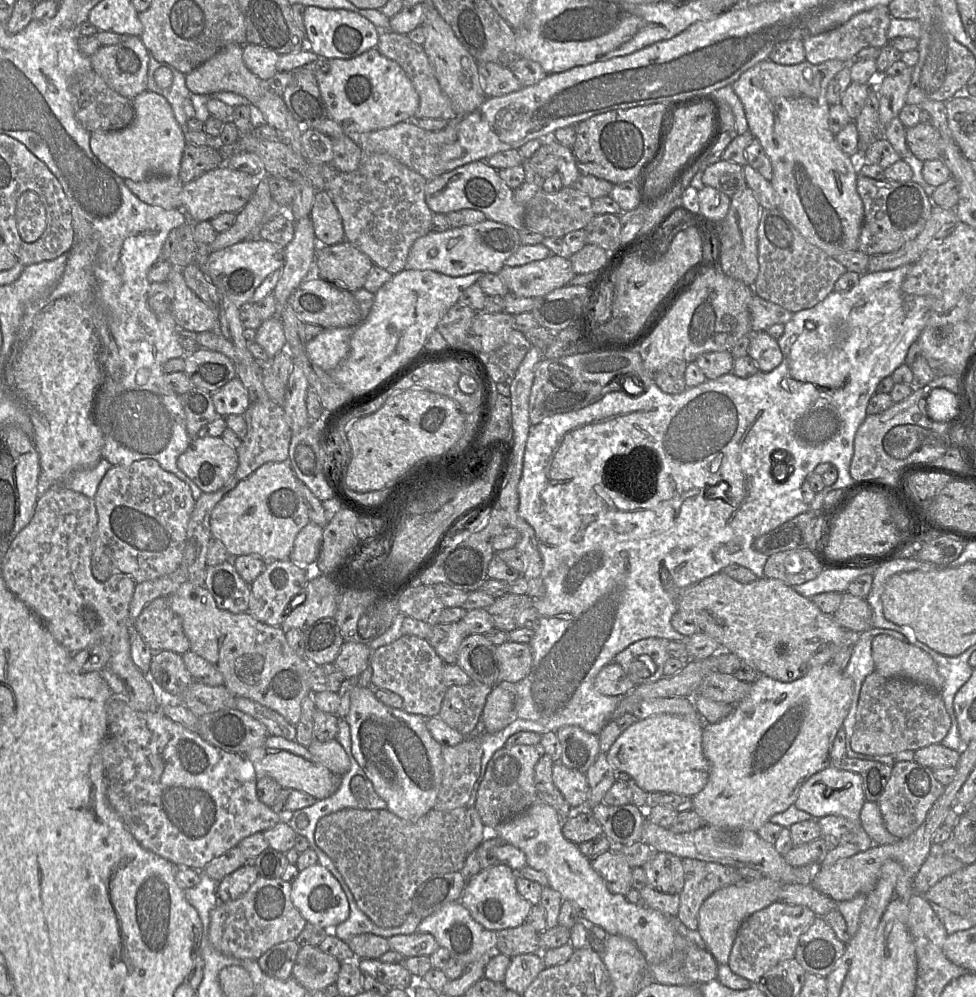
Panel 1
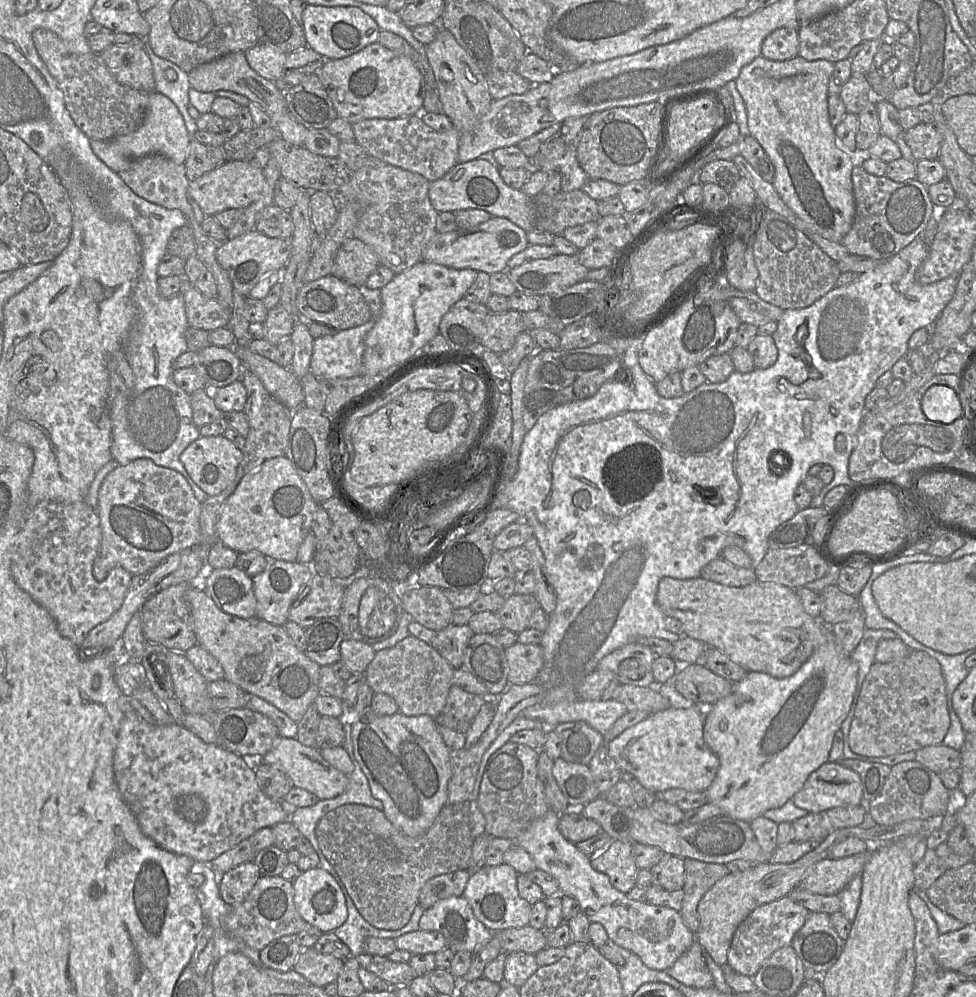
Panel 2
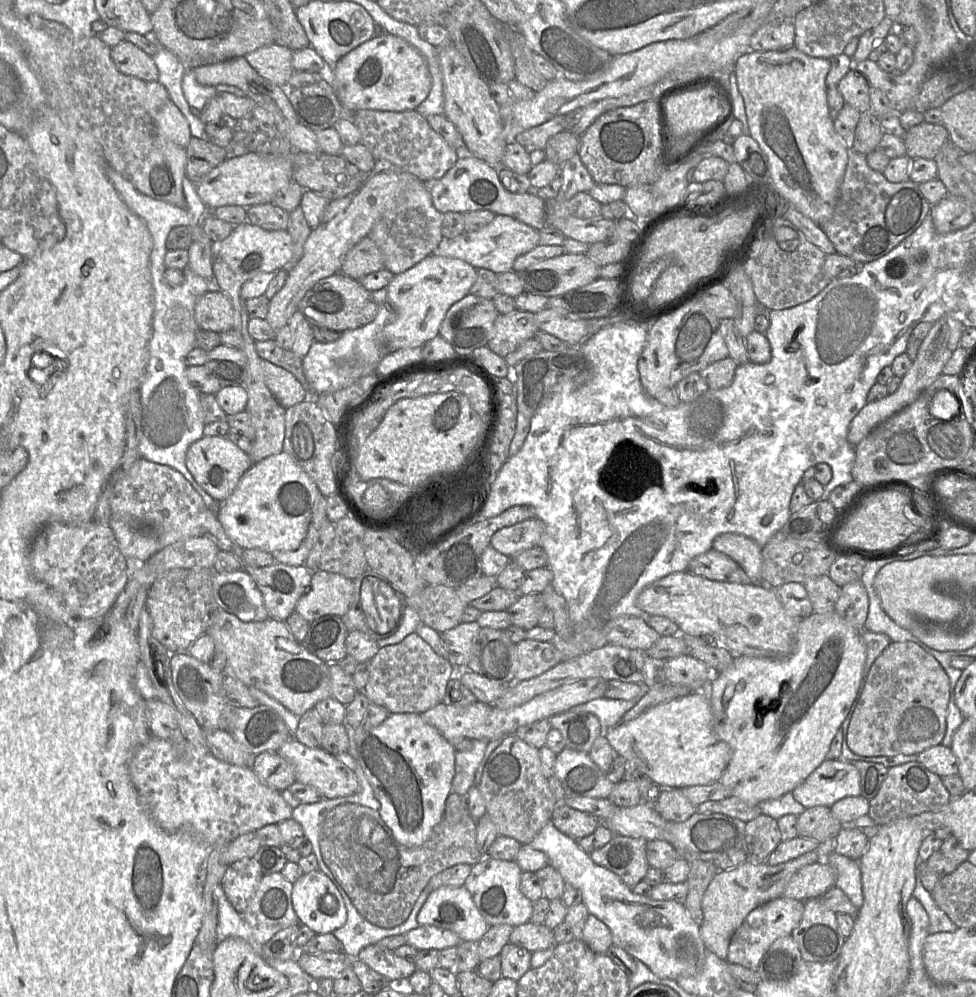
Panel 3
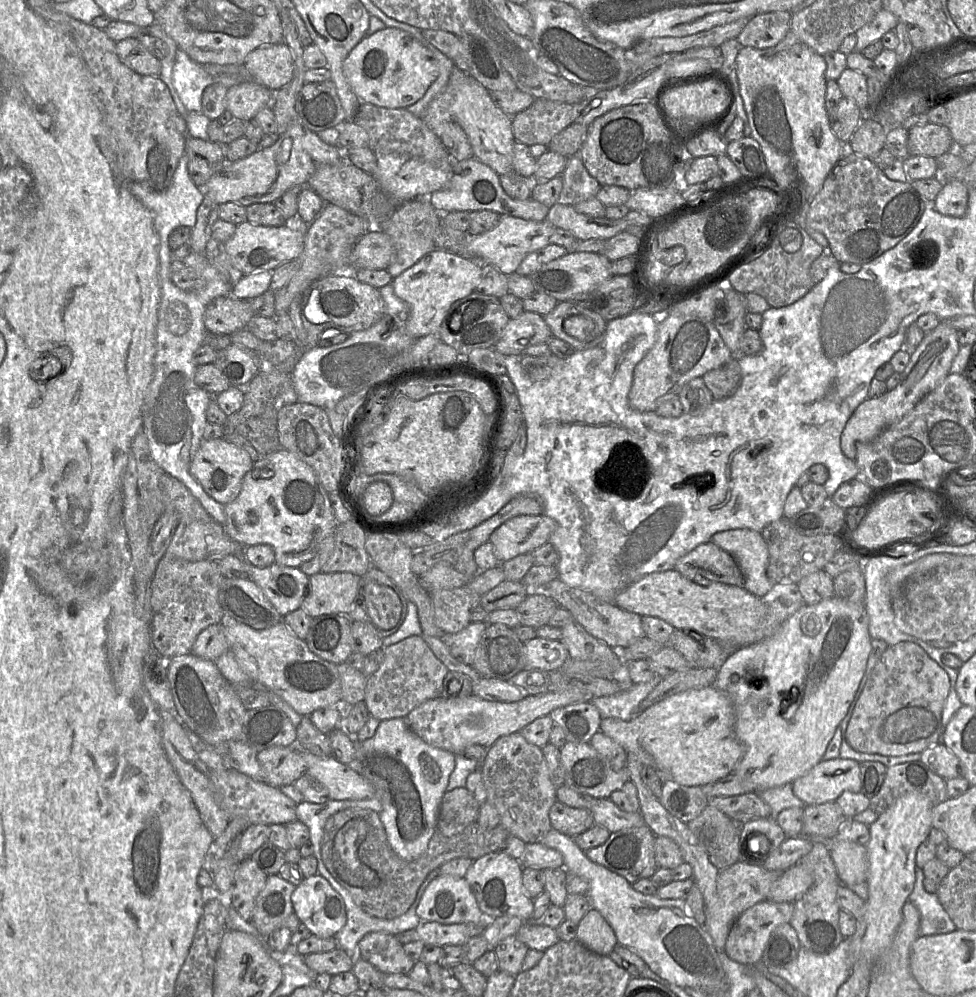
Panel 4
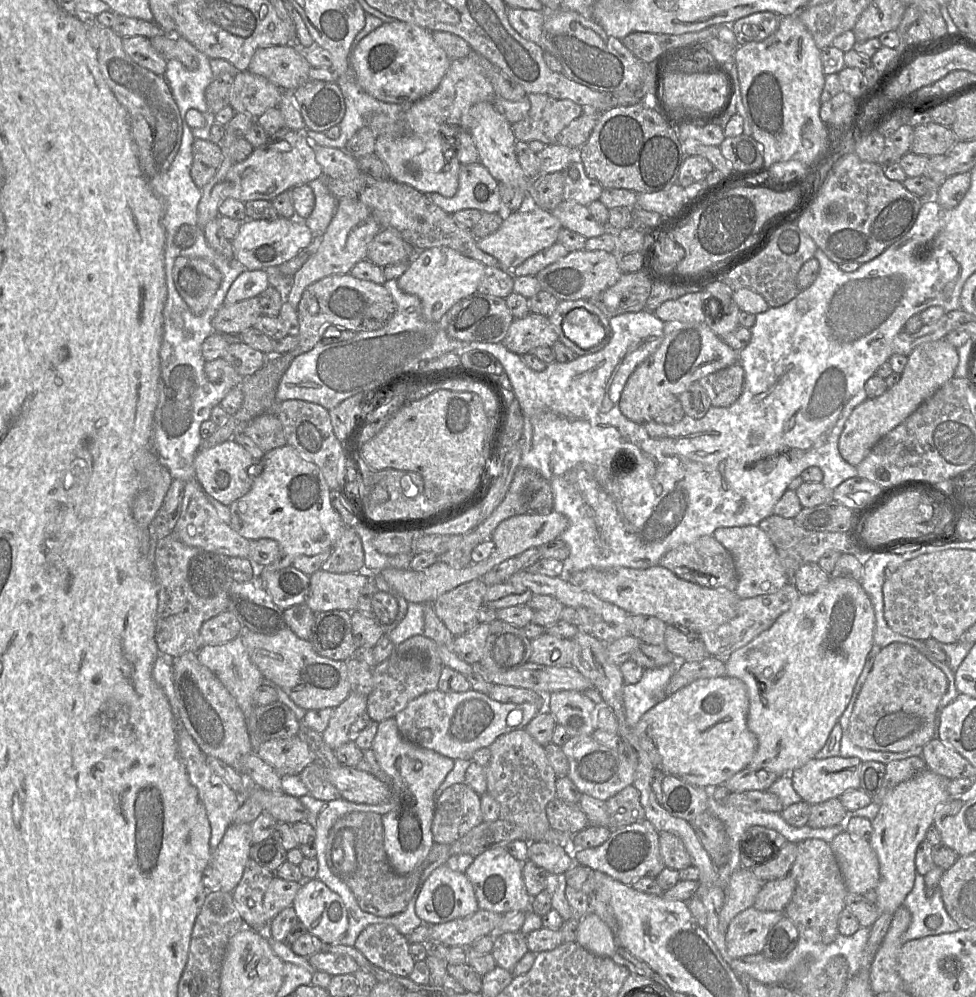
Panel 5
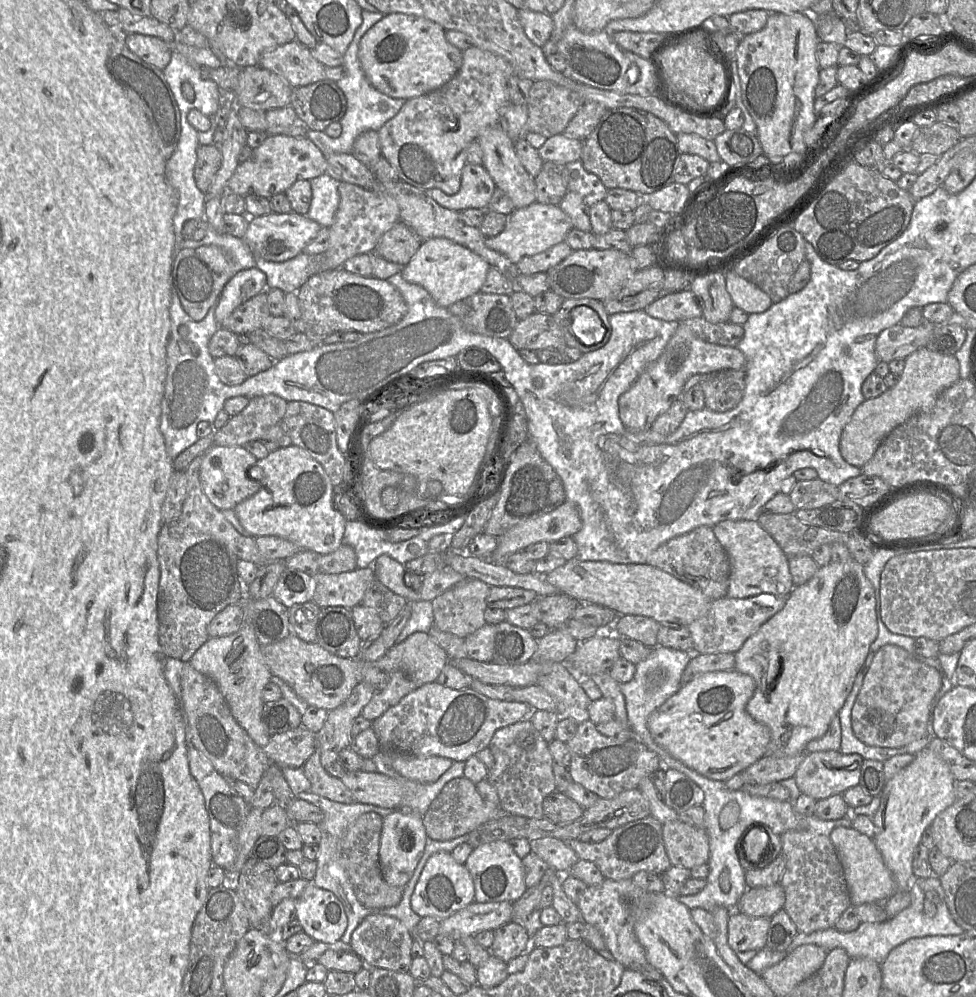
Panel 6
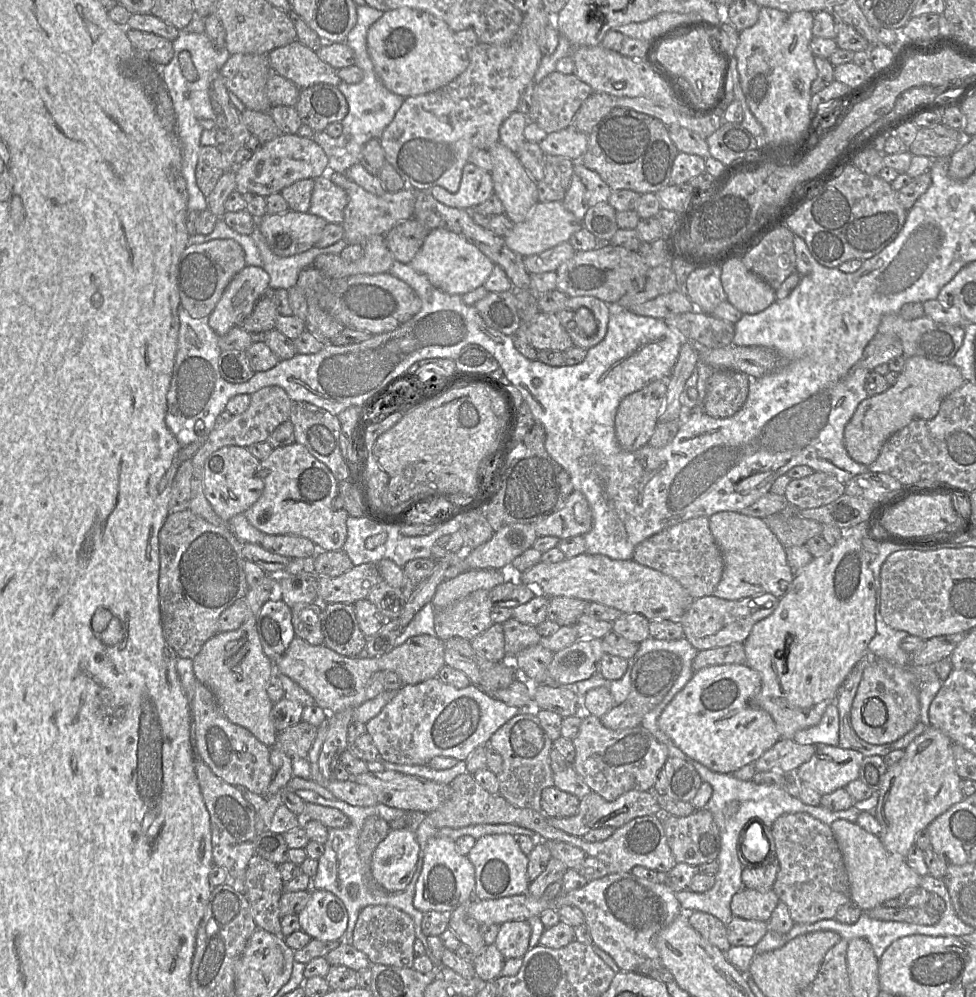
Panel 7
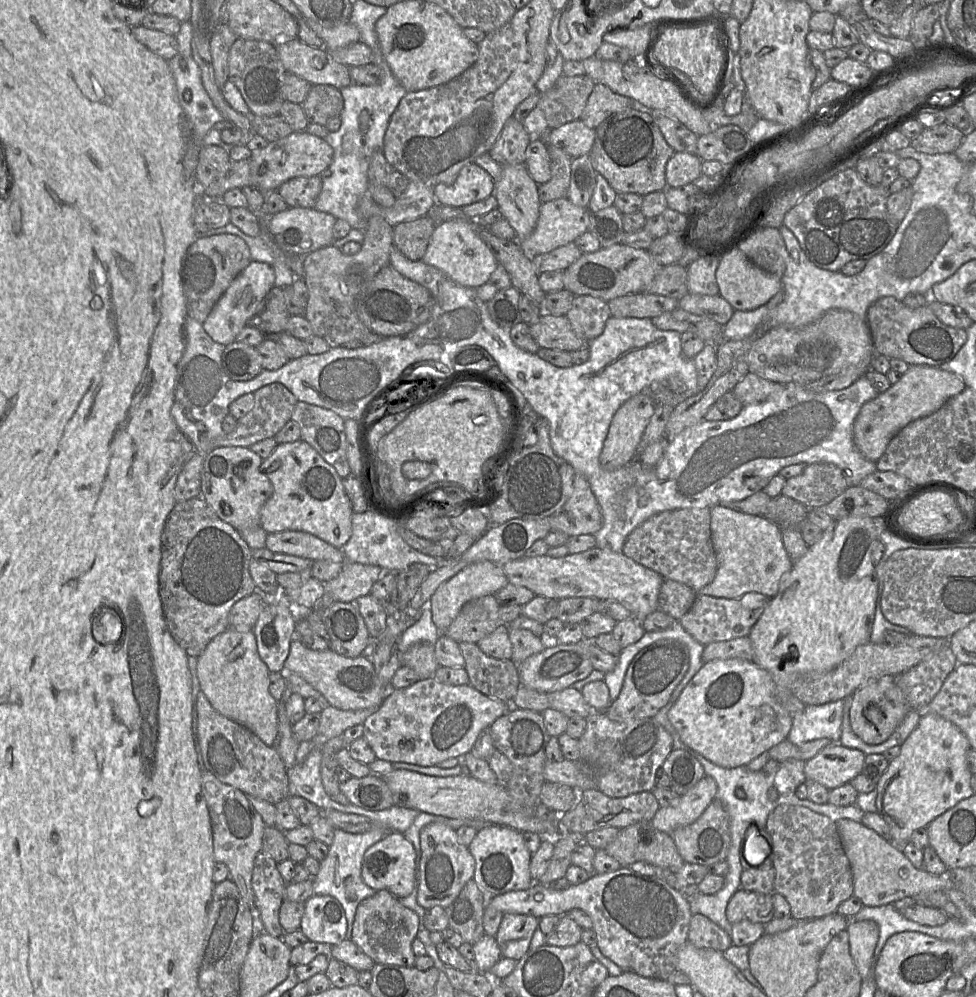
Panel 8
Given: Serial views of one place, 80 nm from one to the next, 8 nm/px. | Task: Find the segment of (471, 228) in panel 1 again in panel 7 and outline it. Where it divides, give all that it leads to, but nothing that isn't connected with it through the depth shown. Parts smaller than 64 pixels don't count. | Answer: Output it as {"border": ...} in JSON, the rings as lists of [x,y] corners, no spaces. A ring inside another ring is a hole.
{"border":[[[562,201],[538,202],[527,219],[514,224],[513,228],[503,238],[513,252],[524,258],[569,241],[571,235],[582,228],[583,221],[567,210]]]}

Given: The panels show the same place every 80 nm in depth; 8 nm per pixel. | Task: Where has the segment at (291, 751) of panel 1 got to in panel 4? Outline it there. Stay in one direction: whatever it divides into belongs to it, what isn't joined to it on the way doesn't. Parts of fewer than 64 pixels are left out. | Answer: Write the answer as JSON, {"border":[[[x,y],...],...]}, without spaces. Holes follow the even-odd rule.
{"border":[[[304,751],[306,773],[322,783],[332,800],[364,800],[374,796],[374,788],[359,773],[332,756]]]}

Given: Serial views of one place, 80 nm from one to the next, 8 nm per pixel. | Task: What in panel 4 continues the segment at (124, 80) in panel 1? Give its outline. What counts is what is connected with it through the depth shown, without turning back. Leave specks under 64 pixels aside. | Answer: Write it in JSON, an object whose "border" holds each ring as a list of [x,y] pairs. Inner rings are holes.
{"border":[[[127,38],[116,43],[119,60],[134,72],[159,77],[161,61],[150,54],[137,38]]]}

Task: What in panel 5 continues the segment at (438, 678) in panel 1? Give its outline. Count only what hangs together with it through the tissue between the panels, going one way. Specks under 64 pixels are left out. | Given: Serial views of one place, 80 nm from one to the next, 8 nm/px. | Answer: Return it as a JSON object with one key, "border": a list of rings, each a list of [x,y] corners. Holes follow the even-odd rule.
{"border":[[[395,651],[382,663],[372,667],[373,689],[367,697],[367,713],[374,722],[394,718],[418,696],[438,689],[442,663],[430,663],[422,657],[402,657]]]}

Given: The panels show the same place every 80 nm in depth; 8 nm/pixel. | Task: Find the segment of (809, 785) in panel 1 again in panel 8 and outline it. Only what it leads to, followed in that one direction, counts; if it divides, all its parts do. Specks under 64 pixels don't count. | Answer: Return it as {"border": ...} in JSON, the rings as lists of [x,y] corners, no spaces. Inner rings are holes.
{"border":[[[831,743],[805,763],[806,780],[813,780],[829,790],[851,782],[862,773],[865,754],[857,749]]]}

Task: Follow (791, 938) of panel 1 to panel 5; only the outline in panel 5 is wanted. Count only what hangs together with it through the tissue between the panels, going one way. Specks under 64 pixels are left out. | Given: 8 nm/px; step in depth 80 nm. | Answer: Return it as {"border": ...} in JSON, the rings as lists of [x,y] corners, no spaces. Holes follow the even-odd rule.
{"border":[[[753,906],[735,916],[727,928],[726,947],[732,959],[760,954],[766,945],[767,935],[785,913],[760,911]]]}

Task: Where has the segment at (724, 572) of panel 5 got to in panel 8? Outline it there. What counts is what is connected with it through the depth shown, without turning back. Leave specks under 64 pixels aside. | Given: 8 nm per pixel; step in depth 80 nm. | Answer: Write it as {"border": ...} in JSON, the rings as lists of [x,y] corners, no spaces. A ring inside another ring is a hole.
{"border":[[[683,508],[655,514],[626,538],[622,553],[635,562],[698,593],[715,579],[717,559],[711,537],[711,508]]]}

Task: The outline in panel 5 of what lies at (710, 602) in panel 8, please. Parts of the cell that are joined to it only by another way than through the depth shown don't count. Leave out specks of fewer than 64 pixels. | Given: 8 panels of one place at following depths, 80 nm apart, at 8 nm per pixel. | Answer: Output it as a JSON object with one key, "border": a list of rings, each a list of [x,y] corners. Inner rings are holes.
{"border":[[[788,583],[772,594],[739,599],[737,614],[733,619],[714,630],[699,633],[708,654],[721,659],[728,658],[734,651],[747,645],[762,632],[768,630],[783,613],[791,608],[799,596],[800,593],[794,584]]]}

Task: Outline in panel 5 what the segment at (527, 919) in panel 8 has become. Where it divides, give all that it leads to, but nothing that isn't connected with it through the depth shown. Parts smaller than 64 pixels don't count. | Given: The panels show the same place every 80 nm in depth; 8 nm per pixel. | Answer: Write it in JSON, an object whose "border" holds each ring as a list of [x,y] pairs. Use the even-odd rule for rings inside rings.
{"border":[[[505,932],[494,937],[491,954],[498,966],[511,972],[528,950],[526,936],[522,932]]]}

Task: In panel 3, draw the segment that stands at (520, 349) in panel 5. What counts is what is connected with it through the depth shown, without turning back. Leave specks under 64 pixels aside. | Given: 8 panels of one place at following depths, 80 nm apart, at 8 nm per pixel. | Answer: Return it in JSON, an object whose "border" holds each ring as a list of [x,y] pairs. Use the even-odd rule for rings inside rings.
{"border":[[[517,309],[506,315],[499,314],[494,322],[493,337],[487,347],[495,354],[505,358],[522,342],[535,337],[539,329],[534,315]]]}

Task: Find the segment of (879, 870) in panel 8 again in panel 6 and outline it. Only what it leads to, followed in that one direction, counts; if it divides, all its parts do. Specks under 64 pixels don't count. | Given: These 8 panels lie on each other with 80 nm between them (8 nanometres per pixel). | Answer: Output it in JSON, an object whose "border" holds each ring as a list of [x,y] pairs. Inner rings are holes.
{"border":[[[838,826],[830,834],[844,870],[844,877],[852,905],[883,903],[896,892],[890,871],[875,844],[874,839],[852,827]]]}

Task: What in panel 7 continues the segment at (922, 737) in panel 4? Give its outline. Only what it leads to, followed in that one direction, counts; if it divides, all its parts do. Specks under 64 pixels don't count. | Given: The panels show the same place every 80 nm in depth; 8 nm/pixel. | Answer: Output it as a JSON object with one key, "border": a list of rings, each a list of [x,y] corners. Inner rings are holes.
{"border":[[[874,659],[864,669],[851,707],[851,725],[863,741],[890,744],[910,732],[920,721],[919,679],[908,668]]]}

